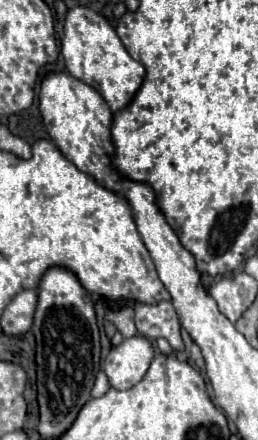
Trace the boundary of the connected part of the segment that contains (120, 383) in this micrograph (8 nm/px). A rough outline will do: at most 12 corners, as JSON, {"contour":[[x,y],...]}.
{"contour":[[144,336],[110,350],[104,374],[116,390],[142,380],[154,358]]}

